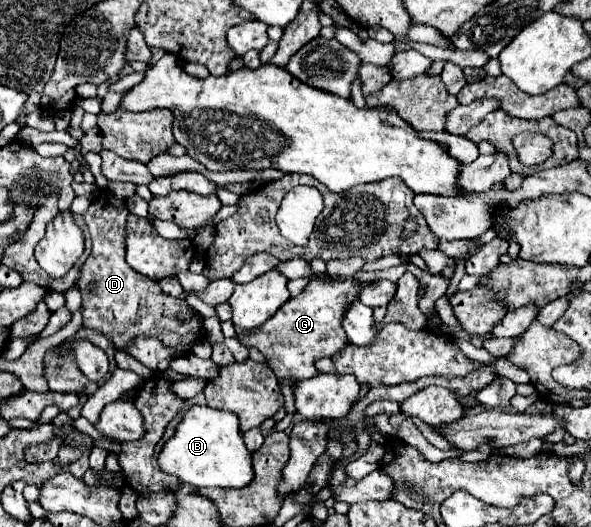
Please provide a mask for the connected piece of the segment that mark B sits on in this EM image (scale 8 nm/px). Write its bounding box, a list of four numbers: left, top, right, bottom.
[158,405,254,489]

